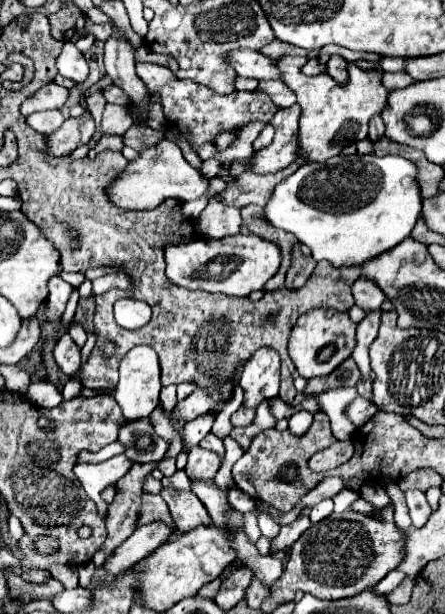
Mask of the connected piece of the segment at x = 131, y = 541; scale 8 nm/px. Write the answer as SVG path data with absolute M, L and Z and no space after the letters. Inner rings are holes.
M153 521L147 525L141 525L135 529L135 533L107 559L105 569L111 575L119 575L137 561L149 557L157 547L161 547L165 541L169 541L175 535L175 529L163 521Z

